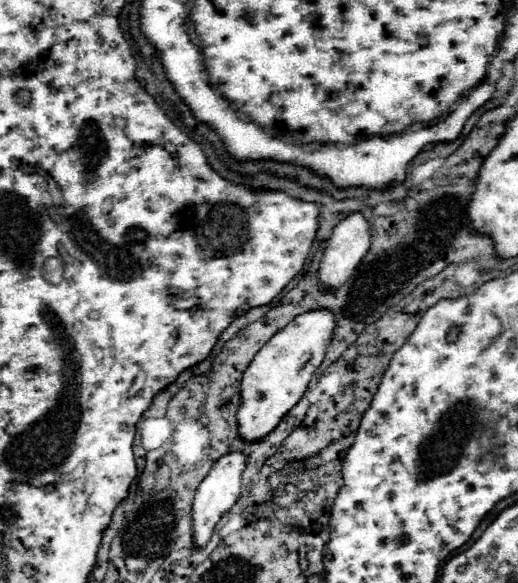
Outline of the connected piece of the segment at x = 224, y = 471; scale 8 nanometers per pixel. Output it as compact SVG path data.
M240 452L224 454L220 460L214 462L208 476L200 482L196 496L194 496L194 504L192 504L192 544L194 548L204 548L208 544L218 520L236 504L240 496L240 478L242 478L244 466L246 466L244 454Z

